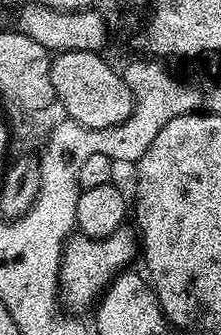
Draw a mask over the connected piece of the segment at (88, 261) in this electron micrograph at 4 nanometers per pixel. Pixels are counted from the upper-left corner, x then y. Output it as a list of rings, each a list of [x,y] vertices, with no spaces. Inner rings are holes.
[[[121,227],[113,236],[105,240],[88,240],[86,236],[74,234],[69,237],[61,258],[61,282],[59,300],[70,313],[85,314],[96,305],[102,292],[108,288],[116,273],[128,269],[133,255],[138,255],[139,244],[128,232],[128,227]]]

